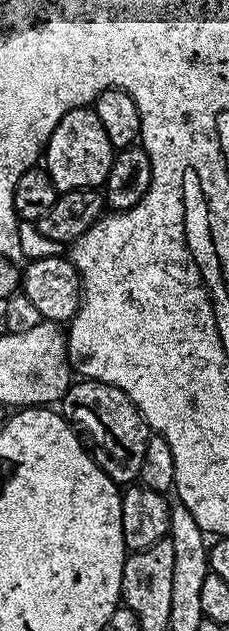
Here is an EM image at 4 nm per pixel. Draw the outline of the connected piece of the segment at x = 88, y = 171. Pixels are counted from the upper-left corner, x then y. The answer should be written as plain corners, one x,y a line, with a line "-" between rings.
90,106
78,107
57,121
45,148
45,170
60,193
86,187
99,189
107,182
115,153
97,113

